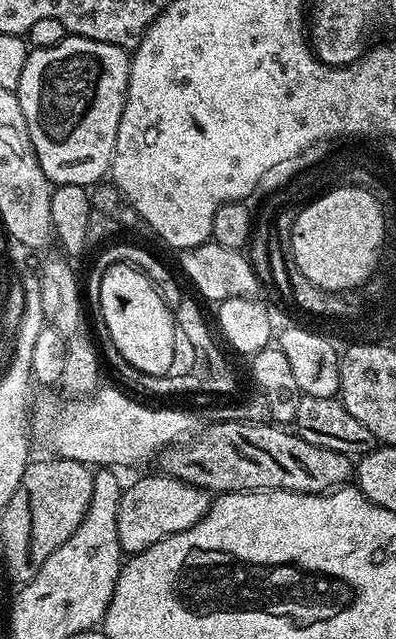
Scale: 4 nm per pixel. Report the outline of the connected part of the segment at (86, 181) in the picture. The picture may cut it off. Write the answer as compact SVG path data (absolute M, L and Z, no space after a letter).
M67 36L63 42L52 48L31 49L28 60L24 64L24 72L20 75L20 84L17 88L18 103L24 112L24 120L28 124L28 136L32 140L32 148L36 152L36 160L44 172L44 176L51 184L57 184L62 188L90 188L101 183L102 178L111 173L114 165L114 153L116 152L116 136L120 128L120 118L126 107L126 89L130 80L130 59L131 55L118 46L107 42L97 42L87 38L75 38Z

